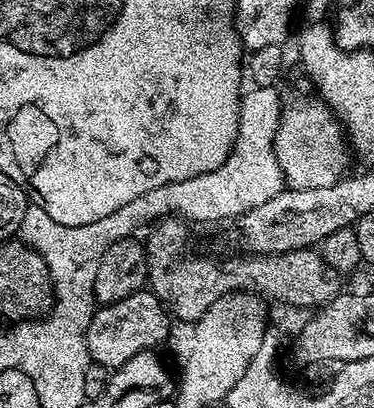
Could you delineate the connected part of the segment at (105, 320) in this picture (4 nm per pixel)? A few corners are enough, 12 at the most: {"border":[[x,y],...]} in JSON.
{"border":[[149,289],[99,306],[91,360],[113,369],[158,349],[167,312]]}

